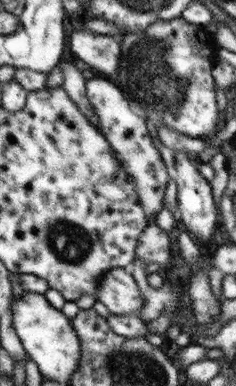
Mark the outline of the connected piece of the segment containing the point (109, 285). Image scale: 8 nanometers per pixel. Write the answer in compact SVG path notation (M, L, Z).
M129 269L110 270L98 286L96 299L114 315L140 315L144 297Z

